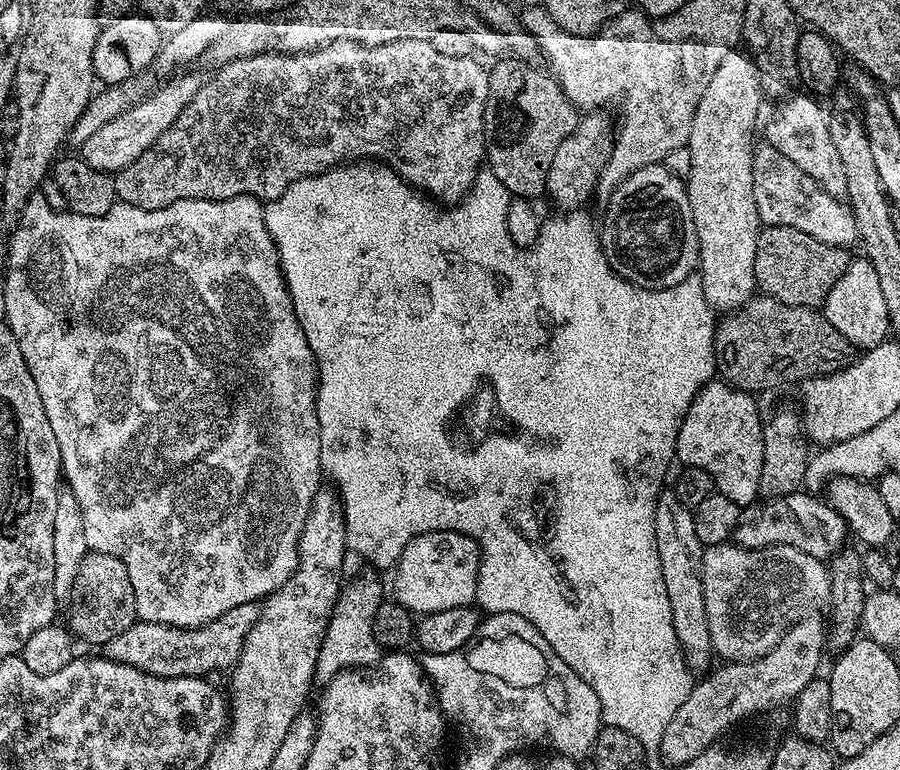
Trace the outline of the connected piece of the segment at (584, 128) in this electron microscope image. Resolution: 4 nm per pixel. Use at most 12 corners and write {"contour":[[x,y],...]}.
{"contour":[[584,114],[558,146],[547,199],[561,213],[593,199],[613,121]]}

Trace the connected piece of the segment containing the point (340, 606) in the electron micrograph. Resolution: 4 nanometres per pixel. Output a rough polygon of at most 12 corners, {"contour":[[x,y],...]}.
{"contour":[[372,576],[343,585],[318,654],[315,683],[371,668],[382,649]]}

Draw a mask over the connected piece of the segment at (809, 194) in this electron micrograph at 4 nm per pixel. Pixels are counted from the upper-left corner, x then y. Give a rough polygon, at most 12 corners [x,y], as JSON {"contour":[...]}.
{"contour":[[767,142],[752,157],[761,221],[848,248],[856,220]]}

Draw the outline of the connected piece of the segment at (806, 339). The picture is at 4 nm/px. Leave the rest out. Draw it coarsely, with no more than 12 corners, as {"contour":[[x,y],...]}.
{"contour":[[757,294],[716,326],[719,379],[772,392],[841,371],[823,311]]}

